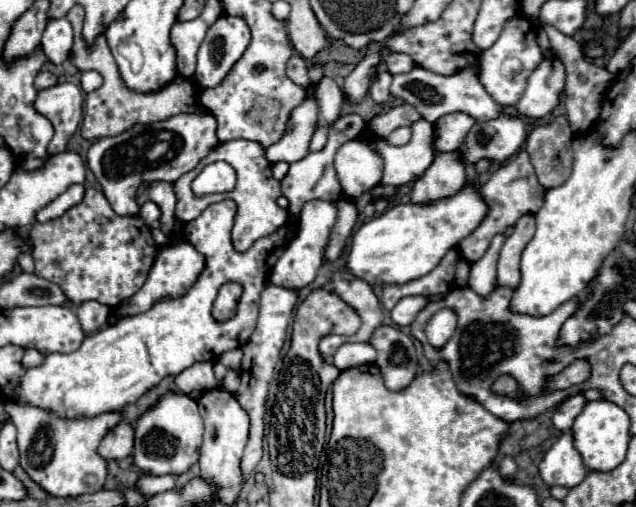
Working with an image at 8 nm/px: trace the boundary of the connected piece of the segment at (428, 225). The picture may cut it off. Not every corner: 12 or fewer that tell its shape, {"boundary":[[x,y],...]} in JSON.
{"boundary":[[478,186],[396,204],[352,236],[366,284],[428,274],[488,208]]}

